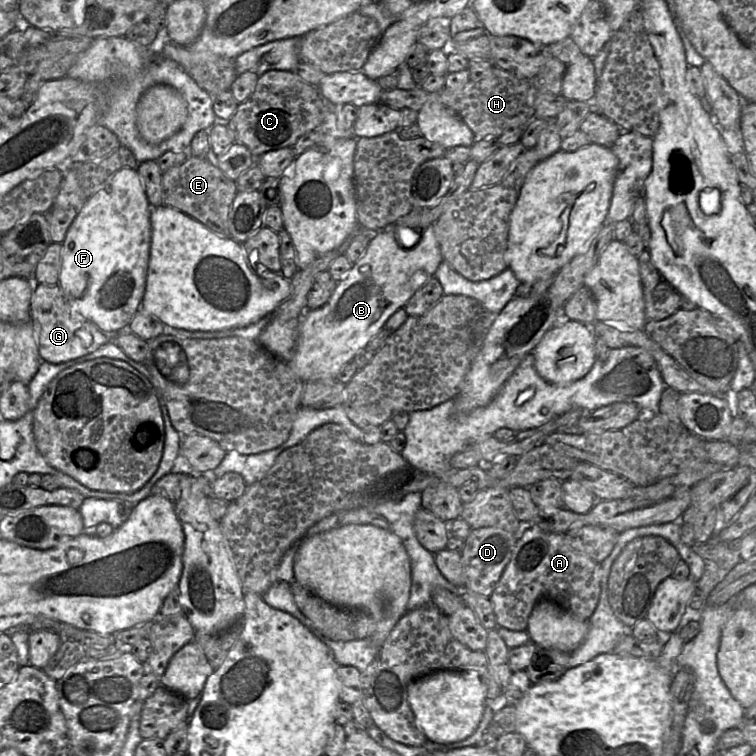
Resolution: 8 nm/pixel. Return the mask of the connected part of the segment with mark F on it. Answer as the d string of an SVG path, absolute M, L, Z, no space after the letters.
M136 168L121 169L114 173L114 175L107 182L105 182L104 185L102 185L90 198L88 198L84 206L78 211L77 216L70 225L66 233L66 237L62 242L58 286L62 289L64 295L69 298L69 304L73 311L76 311L82 315L85 319L93 323L103 332L118 332L119 330L126 330L133 317L141 307L141 302L146 287L146 277L150 258L151 208L152 207L148 202L143 183Z

